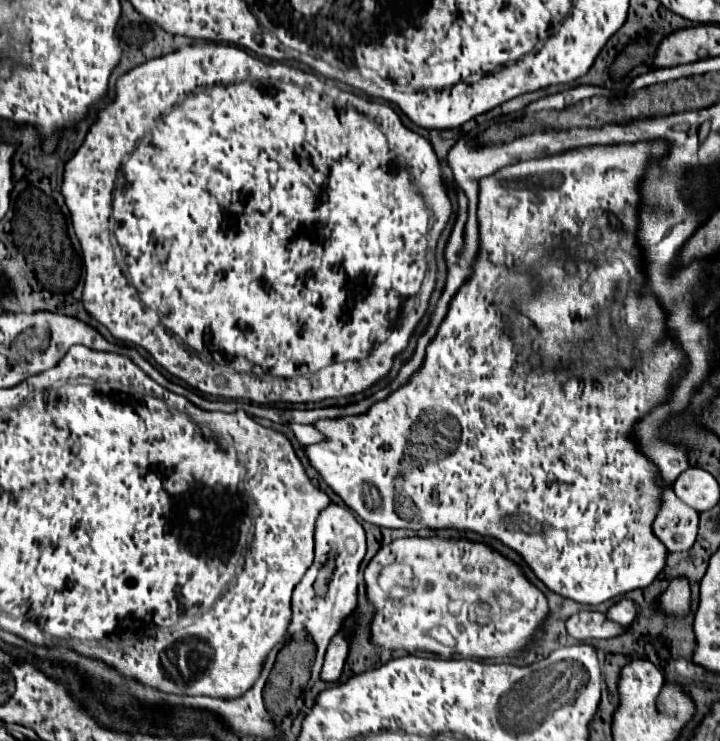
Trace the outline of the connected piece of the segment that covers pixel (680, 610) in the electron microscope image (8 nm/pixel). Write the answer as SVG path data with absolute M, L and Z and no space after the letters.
M677 577L675 581L671 581L669 589L659 597L659 605L669 615L687 615L691 611L689 597L691 597L691 591L689 591L687 579Z

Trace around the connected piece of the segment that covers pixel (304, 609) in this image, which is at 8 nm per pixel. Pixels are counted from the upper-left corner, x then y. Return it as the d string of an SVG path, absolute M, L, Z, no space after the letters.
M331 503L317 519L315 527L315 561L309 567L307 575L301 579L299 587L293 591L291 609L295 611L295 619L291 619L293 631L307 631L317 645L317 659L313 665L311 683L319 679L319 667L325 655L329 641L337 635L343 621L357 607L357 591L359 591L359 565L365 557L365 531L355 519L355 515Z

